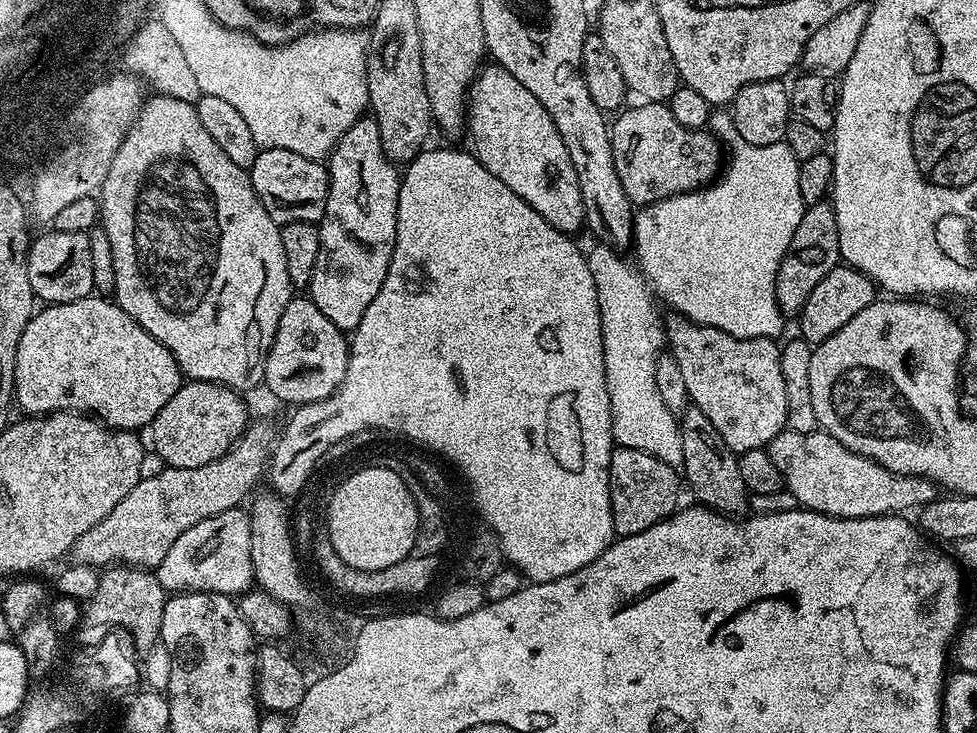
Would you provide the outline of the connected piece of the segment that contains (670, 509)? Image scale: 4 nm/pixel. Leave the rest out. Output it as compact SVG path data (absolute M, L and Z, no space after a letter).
M613 447L610 466L610 506L612 507L612 530L617 537L642 534L658 522L677 511L682 492L682 480L677 469L666 462L633 448Z

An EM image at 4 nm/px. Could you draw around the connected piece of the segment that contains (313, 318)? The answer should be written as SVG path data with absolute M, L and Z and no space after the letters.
M294 298L282 310L274 342L268 348L268 355L262 365L263 387L268 387L280 400L291 406L313 404L325 400L336 393L336 388L344 381L348 369L349 341L322 310L310 298Z

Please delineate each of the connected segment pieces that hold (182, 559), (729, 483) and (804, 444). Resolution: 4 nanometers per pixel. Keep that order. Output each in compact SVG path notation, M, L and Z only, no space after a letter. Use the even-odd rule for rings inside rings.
M243 507L214 514L186 530L154 569L154 580L165 593L217 592L233 598L253 587L250 534L252 521Z
M690 406L678 418L680 433L682 434L682 469L686 488L697 496L703 507L712 509L721 514L740 514L750 501L748 487L742 482L738 470L738 456L722 442L722 434L714 430L710 418L702 414L702 410ZM688 479L688 480L687 480Z
M791 430L779 432L770 443L767 452L778 466L778 470L784 476L784 488L787 495L795 500L801 508L807 508L810 512L820 512L823 516L841 516L850 518L866 518L867 516L895 516L908 514L908 511L919 509L931 500L937 499L938 488L931 480L921 476L903 476L886 470L880 464L876 464L870 458L862 454L852 452L838 438L834 438L826 431L817 430L810 434L798 434Z

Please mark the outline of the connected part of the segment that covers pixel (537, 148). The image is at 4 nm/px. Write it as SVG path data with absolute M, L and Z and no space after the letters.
M499 66L491 67L481 67L468 88L466 136L472 139L471 151L498 182L506 182L550 226L576 234L585 227L582 190L578 190L578 174L574 174L574 162L566 154L562 134L558 134L542 102L514 74Z

